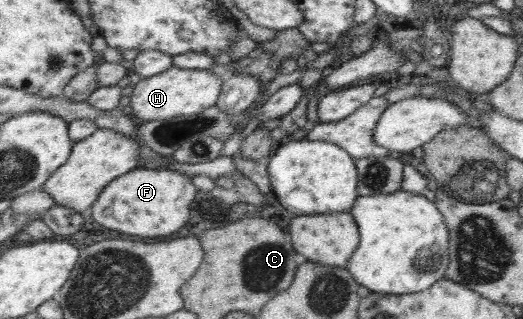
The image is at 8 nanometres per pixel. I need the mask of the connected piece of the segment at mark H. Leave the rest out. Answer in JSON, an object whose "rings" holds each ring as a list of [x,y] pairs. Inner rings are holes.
{"rings":[[[174,66],[157,76],[143,78],[130,95],[130,104],[138,121],[151,122],[179,116],[193,116],[218,104],[221,95],[224,94],[225,81],[226,78],[212,74],[207,69],[189,70]]]}

